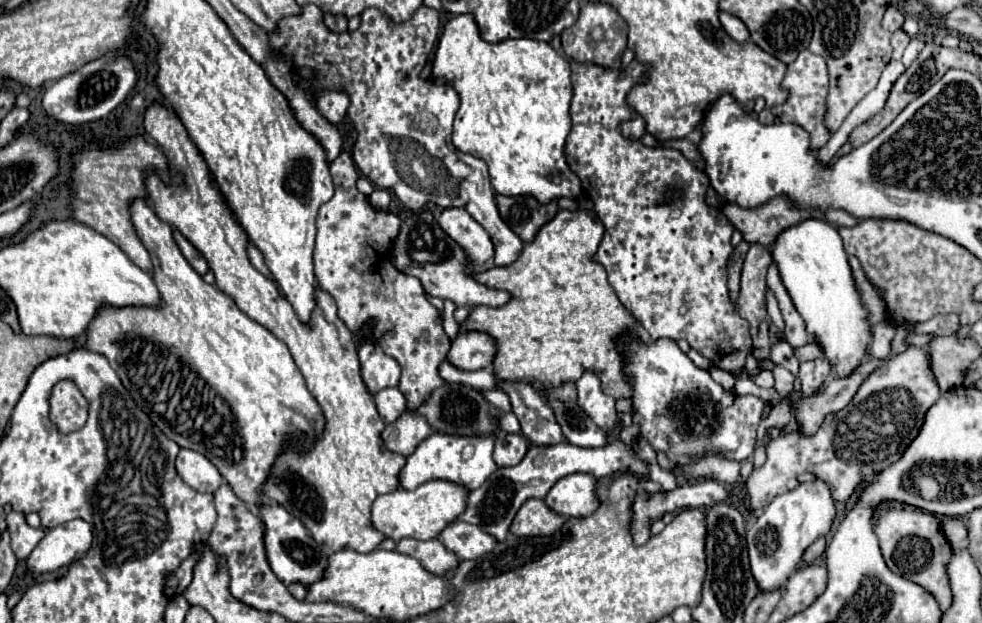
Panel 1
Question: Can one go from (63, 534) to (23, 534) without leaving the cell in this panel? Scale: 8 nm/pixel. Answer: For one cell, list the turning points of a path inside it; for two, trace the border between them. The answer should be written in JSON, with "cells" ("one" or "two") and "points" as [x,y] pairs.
{"cells":"two","points":[[25,562],[31,551],[35,549],[38,542],[45,536],[46,530]]}

